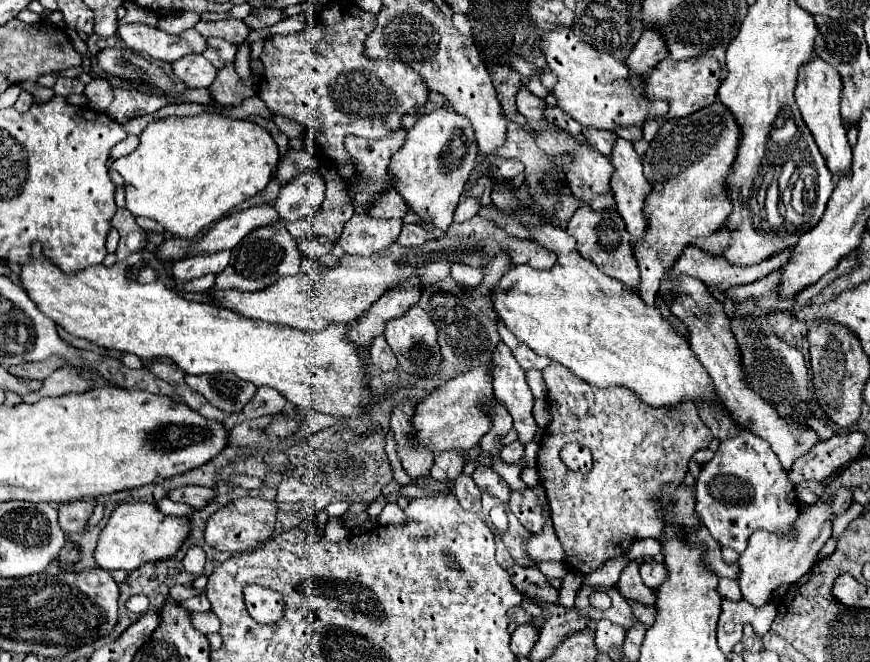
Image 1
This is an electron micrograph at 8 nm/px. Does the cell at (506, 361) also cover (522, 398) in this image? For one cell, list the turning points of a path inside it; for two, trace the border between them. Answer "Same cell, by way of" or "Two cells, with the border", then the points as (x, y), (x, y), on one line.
Same cell, by way of (521, 379)

